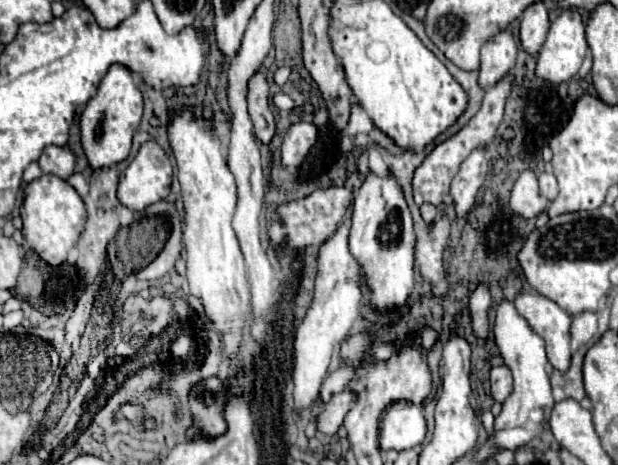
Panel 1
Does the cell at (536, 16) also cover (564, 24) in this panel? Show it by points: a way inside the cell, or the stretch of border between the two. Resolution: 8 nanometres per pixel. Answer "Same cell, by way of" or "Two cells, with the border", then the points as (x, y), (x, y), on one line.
Two cells, with the border (537, 57), (537, 55), (541, 52), (544, 42), (546, 41), (547, 33), (549, 27), (551, 26), (551, 20)

